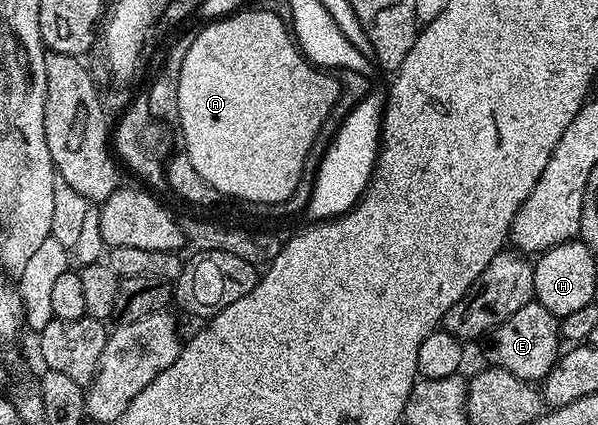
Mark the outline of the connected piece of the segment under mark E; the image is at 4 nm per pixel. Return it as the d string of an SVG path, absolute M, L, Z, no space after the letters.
M532 302L521 306L517 314L498 324L490 332L487 342L487 356L491 359L488 361L494 367L509 370L509 374L528 382L541 382L561 355L559 320L552 312L545 310L545 306Z

